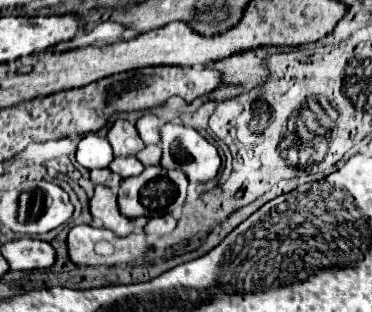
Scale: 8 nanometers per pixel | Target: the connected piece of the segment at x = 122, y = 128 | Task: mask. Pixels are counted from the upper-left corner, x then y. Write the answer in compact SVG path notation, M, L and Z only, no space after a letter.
M119 118L113 122L109 134L107 134L115 156L137 156L137 152L141 152L141 148L145 146L135 124Z

